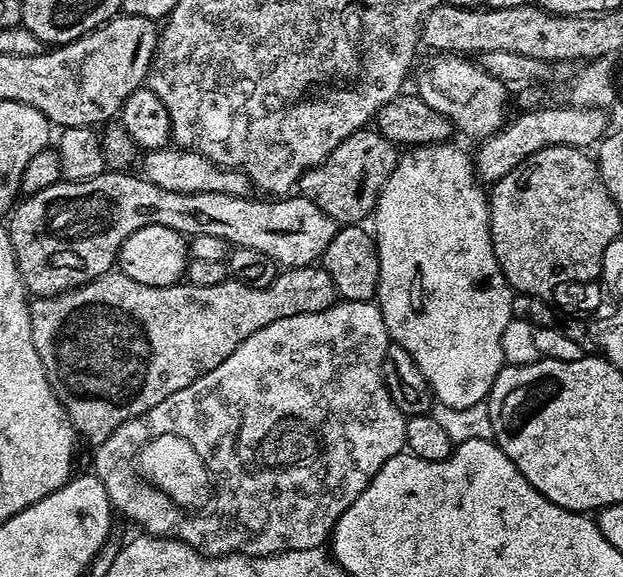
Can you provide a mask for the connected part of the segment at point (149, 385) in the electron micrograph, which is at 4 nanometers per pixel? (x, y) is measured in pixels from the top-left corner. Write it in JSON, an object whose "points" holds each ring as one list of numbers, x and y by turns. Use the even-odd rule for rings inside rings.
{"points":[[322,266,287,268,280,271,276,275,275,281,264,288,245,286,230,278,221,286,193,286,186,282,173,286,141,286,141,282,133,282,133,278,129,278,125,273,112,270,104,276,90,280,88,284,83,284,80,288,71,288,67,292,59,293,58,296,40,296,32,299,30,301,31,329,33,330,33,346,37,346,37,354,45,366,49,386,55,391,56,398,63,404,63,409,67,411,67,416,71,419,76,433,82,439,84,436,91,446,98,446,103,444,105,438,109,438,109,434,113,434,113,430,117,430,117,426,121,426,126,420,132,420,145,414,159,402,165,402,165,398,169,398,169,394,177,394,177,390,185,390,185,386,189,386,197,378,209,374,209,370,221,366,221,362,225,362,225,358,229,358,229,354,233,354,233,350,237,350,237,346,241,346,241,342,245,342,245,338,249,338,257,330,269,326,281,318,293,318,297,314,313,314,326,308,332,308,336,302,337,293,333,286,333,278,329,278,329,274]]}

